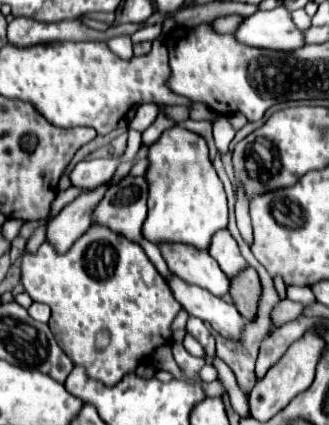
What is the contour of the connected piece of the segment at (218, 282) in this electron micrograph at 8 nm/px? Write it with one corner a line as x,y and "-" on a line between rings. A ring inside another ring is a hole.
160,243
158,247
168,269
184,281
208,289
216,297
228,293
230,279
222,275
222,269
208,251
198,251
196,247
182,243

